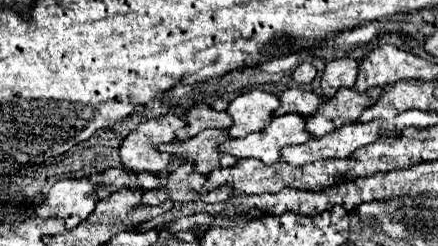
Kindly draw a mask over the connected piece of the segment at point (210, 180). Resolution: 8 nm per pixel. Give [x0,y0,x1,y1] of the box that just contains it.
[205,159,355,195]

